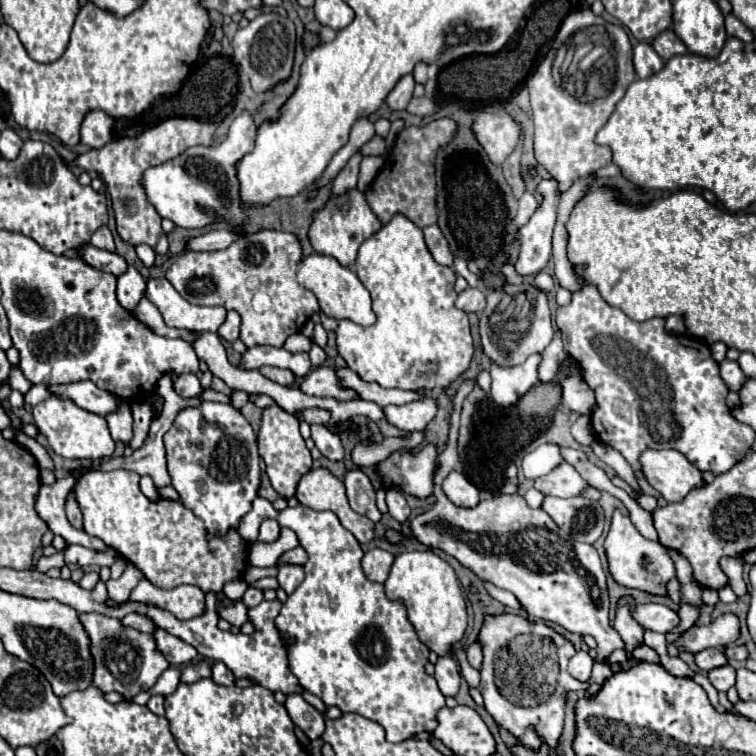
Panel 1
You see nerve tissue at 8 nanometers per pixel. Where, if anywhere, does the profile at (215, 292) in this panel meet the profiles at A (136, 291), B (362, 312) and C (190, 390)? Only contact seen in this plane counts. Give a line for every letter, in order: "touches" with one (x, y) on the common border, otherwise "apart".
A: apart
B: touches (306, 287)
C: apart

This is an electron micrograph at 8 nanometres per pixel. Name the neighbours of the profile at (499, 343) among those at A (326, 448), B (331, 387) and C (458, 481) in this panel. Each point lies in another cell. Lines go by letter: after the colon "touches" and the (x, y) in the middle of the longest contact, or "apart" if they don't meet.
A: apart
B: apart
C: apart

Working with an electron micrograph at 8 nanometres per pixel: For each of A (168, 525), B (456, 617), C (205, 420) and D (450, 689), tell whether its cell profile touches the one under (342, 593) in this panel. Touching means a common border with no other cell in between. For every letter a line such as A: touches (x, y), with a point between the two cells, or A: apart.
A: touches (242, 536)
B: touches (406, 617)
C: touches (247, 511)
D: touches (438, 687)

